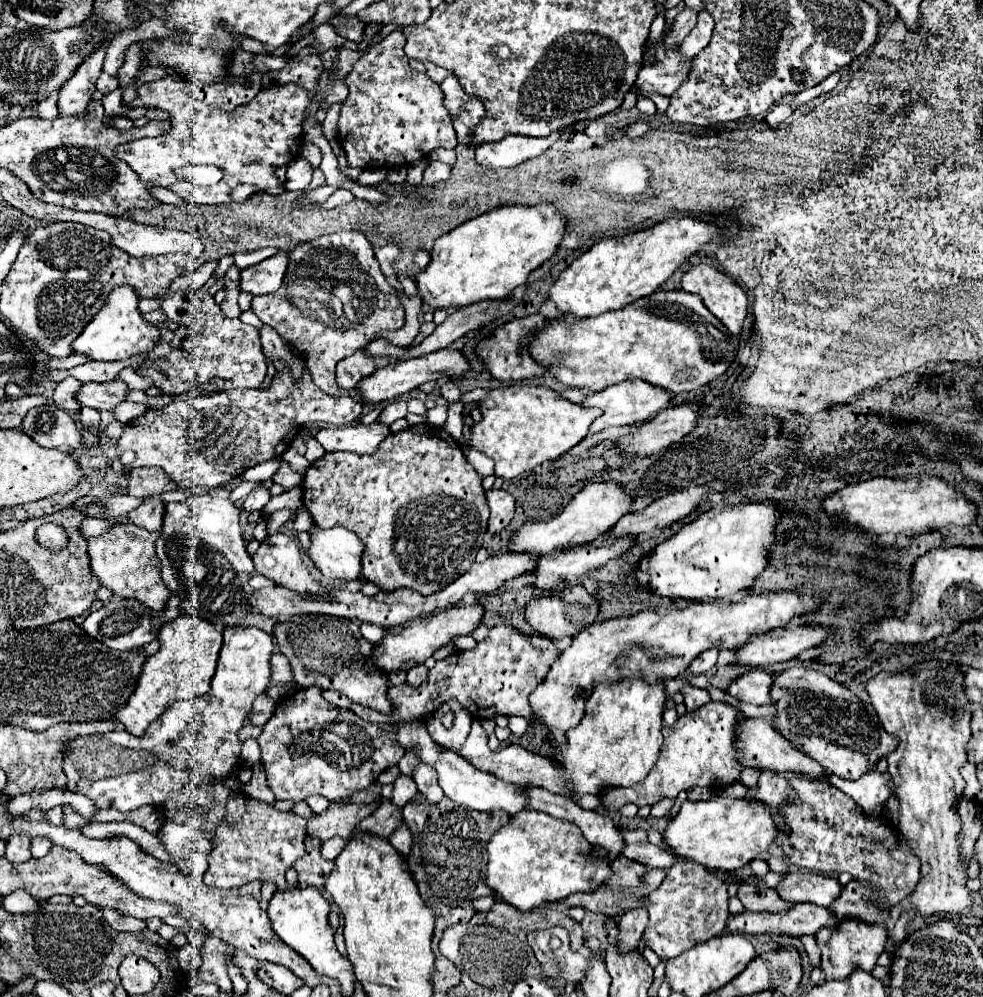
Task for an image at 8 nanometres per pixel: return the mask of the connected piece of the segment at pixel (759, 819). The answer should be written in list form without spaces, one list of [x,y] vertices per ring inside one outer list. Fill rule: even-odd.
[[[712,796],[710,800],[684,802],[680,812],[668,822],[662,838],[678,858],[702,864],[712,872],[732,872],[768,850],[778,830],[770,818],[770,808],[756,800],[730,800]]]

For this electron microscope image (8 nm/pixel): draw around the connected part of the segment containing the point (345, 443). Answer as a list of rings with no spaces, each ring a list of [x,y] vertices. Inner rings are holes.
[[[374,422],[370,426],[326,426],[318,432],[316,440],[326,452],[354,452],[354,454],[374,454],[380,442],[390,434],[390,428]]]

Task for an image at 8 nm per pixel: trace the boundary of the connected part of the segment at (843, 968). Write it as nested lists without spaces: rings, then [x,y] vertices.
[[[844,918],[836,926],[824,926],[816,934],[816,944],[822,950],[822,964],[820,968],[824,970],[828,980],[840,980],[852,974],[854,970],[866,970],[872,972],[876,966],[878,956],[884,952],[884,944],[888,940],[888,930],[884,922],[864,922],[860,918]]]

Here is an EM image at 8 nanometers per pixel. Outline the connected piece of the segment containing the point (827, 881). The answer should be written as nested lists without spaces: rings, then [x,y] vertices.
[[[792,870],[774,890],[786,902],[812,902],[828,908],[840,896],[842,886],[832,876]]]

